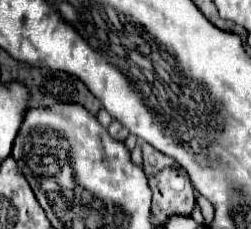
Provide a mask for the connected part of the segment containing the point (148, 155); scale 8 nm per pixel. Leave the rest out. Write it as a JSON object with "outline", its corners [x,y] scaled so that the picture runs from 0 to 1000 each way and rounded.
{"outline":[[[558,620],[558,646],[566,646],[566,681],[574,681],[574,751],[582,760],[622,760],[629,742],[645,742],[661,725],[709,725],[677,681],[629,672],[629,655],[614,655],[582,620]]]}

